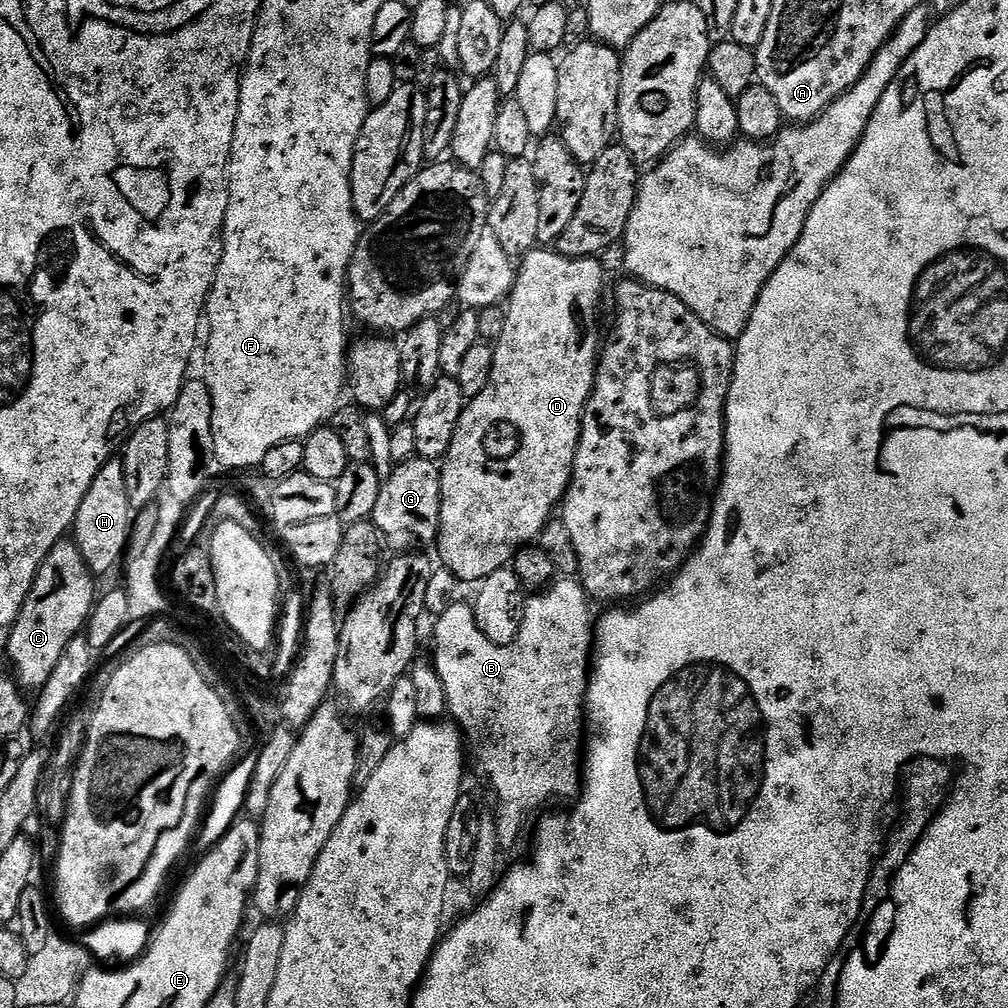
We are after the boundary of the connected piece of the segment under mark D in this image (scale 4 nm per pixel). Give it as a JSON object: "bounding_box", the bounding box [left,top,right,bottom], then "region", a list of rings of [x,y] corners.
{"bounding_box":[438,250,604,582],"region":[[[533,250],[519,261],[518,271],[515,273],[515,284],[511,295],[506,300],[508,321],[505,322],[504,329],[500,332],[500,341],[494,344],[492,372],[489,374],[487,383],[467,401],[457,429],[454,430],[448,455],[443,458],[440,470],[442,498],[440,499],[440,534],[438,537],[439,563],[448,568],[460,582],[483,582],[488,576],[503,569],[521,548],[531,545],[539,537],[548,521],[553,519],[555,512],[552,511],[555,508],[557,511],[561,507],[564,497],[568,494],[568,486],[572,483],[576,447],[580,441],[580,424],[584,421],[584,408],[592,396],[592,387],[596,384],[598,353],[602,348],[600,328],[596,325],[596,319],[600,316],[600,299],[604,296],[604,268],[599,264],[600,262],[596,258],[587,260],[566,258],[555,250]]]}

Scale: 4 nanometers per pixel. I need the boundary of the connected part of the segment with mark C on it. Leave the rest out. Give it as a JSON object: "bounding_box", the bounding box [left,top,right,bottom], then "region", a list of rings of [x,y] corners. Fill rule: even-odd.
{"bounding_box":[6,538,98,689],"region":[[[65,538],[54,545],[38,570],[8,639],[6,659],[12,663],[16,671],[14,679],[21,689],[41,689],[70,640],[85,631],[92,609],[98,601],[95,582],[75,542]]]}

